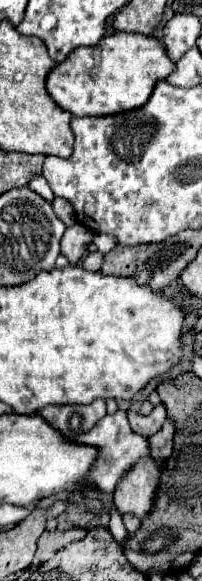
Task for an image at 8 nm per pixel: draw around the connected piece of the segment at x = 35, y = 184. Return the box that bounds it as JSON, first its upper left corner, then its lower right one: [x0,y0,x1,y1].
[29,176,53,200]

